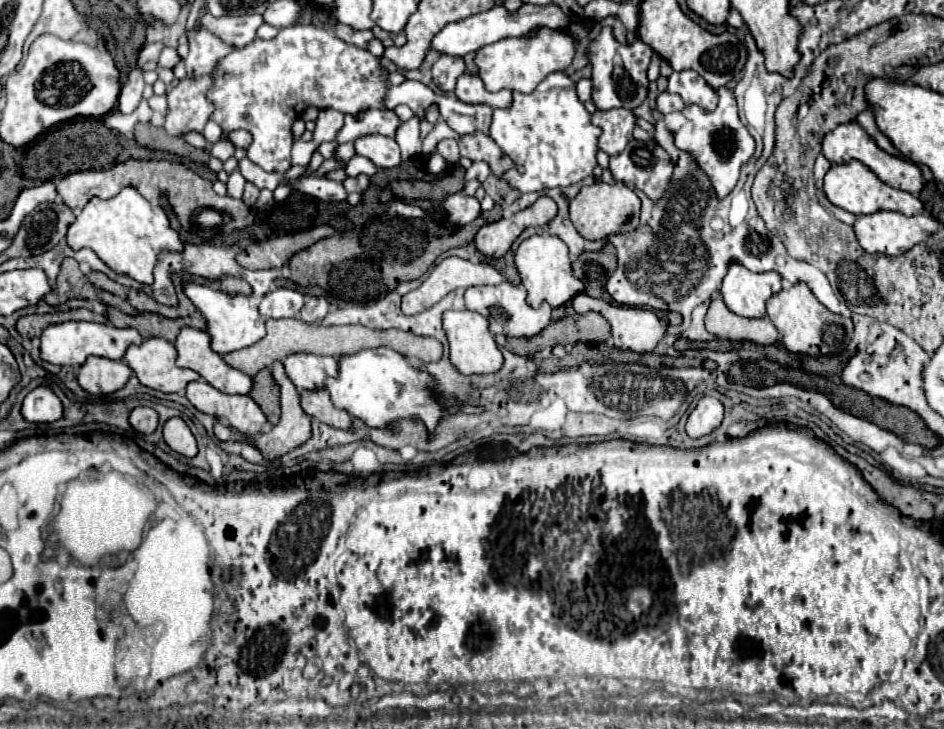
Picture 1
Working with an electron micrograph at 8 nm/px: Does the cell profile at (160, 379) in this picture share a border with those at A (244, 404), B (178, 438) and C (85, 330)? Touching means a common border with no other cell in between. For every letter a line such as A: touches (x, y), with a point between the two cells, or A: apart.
A: touches (188, 384)
B: apart
C: touches (130, 345)

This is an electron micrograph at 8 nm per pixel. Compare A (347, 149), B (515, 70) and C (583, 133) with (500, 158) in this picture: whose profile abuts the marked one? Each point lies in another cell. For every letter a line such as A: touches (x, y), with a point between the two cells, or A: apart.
A: apart
B: apart
C: touches (509, 157)

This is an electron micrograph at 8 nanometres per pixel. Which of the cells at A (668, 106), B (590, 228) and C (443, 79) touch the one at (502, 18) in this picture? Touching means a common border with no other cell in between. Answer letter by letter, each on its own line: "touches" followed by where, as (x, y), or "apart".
A: apart
B: apart
C: touches (451, 54)

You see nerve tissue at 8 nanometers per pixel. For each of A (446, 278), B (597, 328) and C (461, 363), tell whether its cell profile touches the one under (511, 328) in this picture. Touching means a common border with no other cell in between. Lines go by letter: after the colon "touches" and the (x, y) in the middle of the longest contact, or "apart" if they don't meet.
A: touches (485, 284)
B: touches (529, 336)
C: touches (484, 318)

